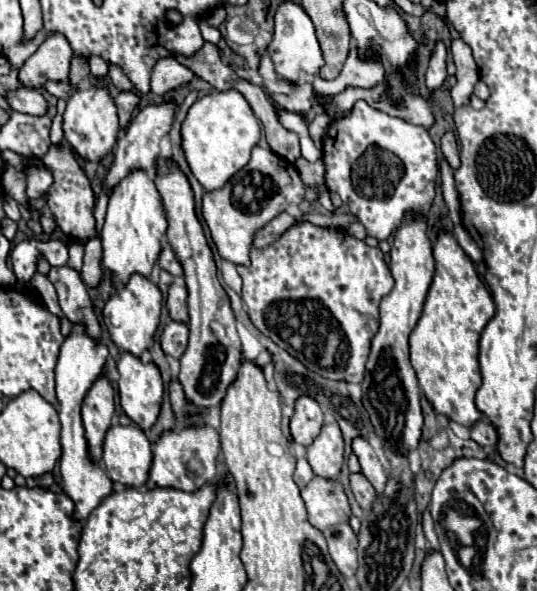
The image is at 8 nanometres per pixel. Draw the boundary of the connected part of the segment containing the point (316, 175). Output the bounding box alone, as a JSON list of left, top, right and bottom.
[294,158,325,188]

